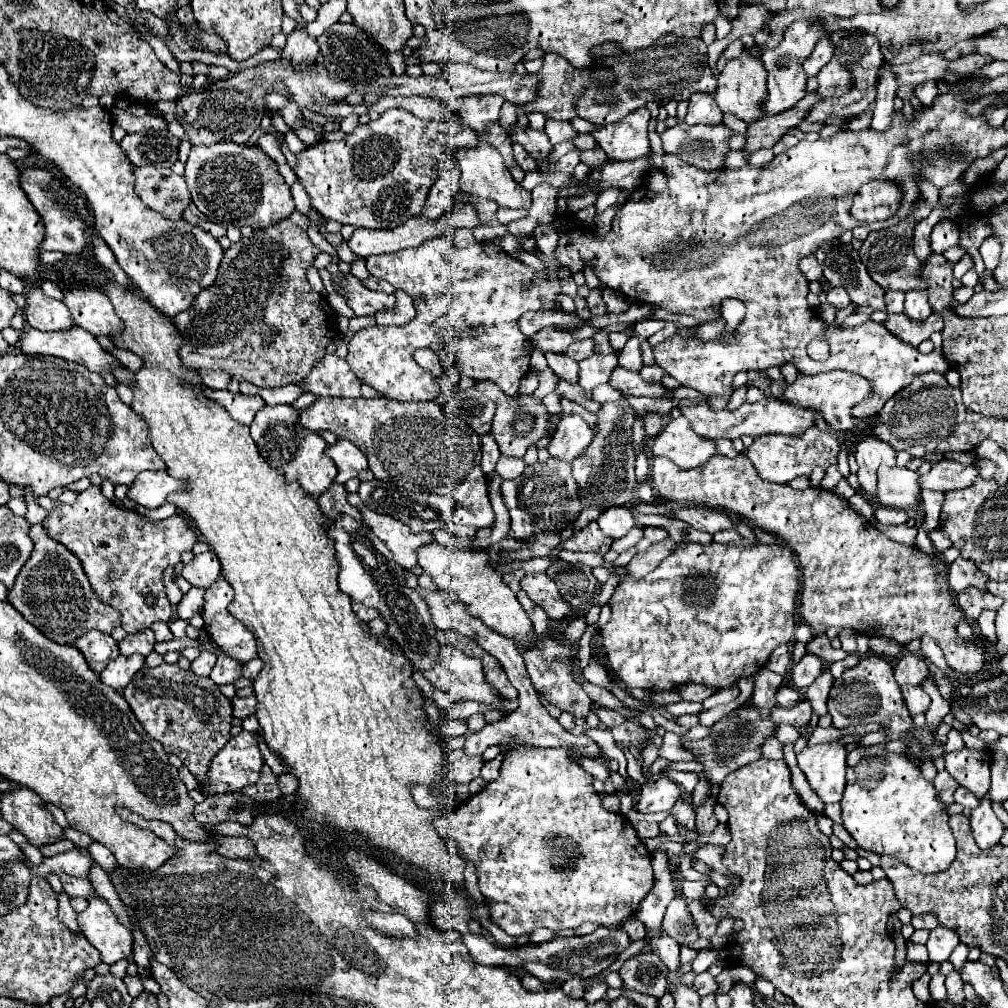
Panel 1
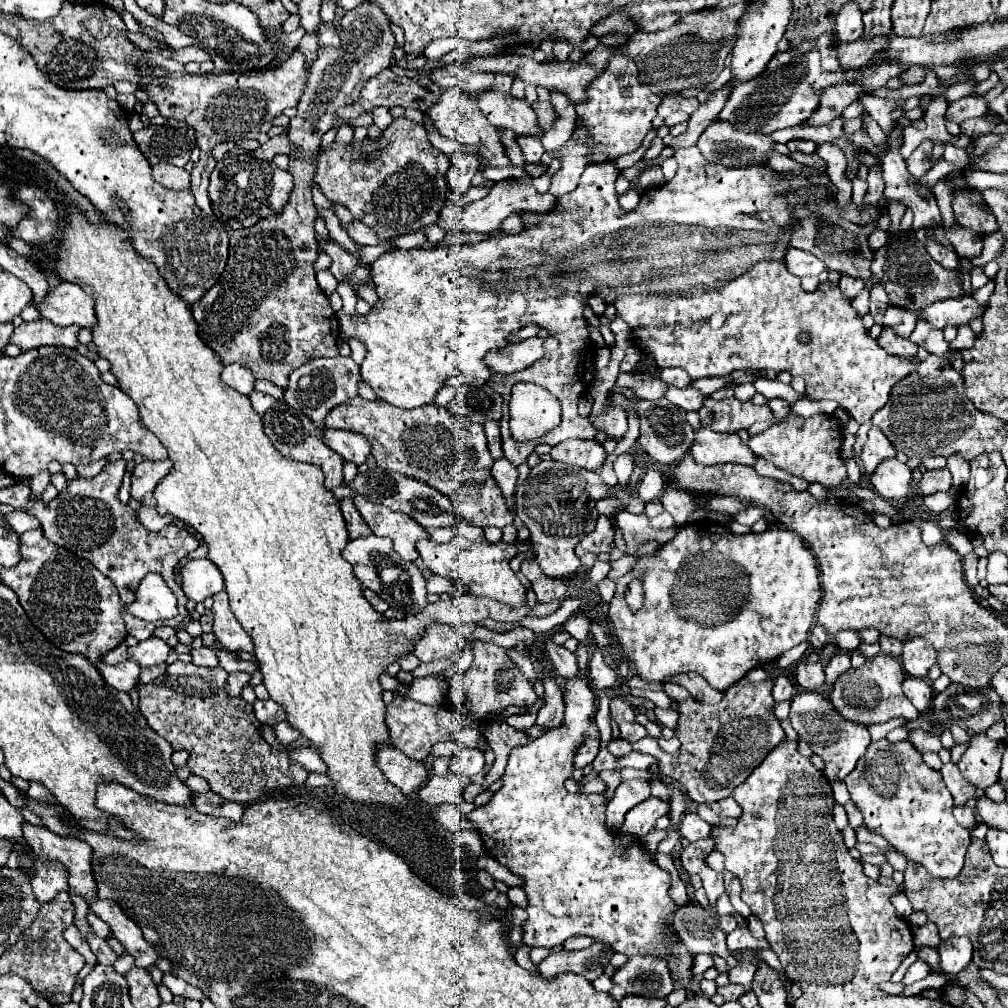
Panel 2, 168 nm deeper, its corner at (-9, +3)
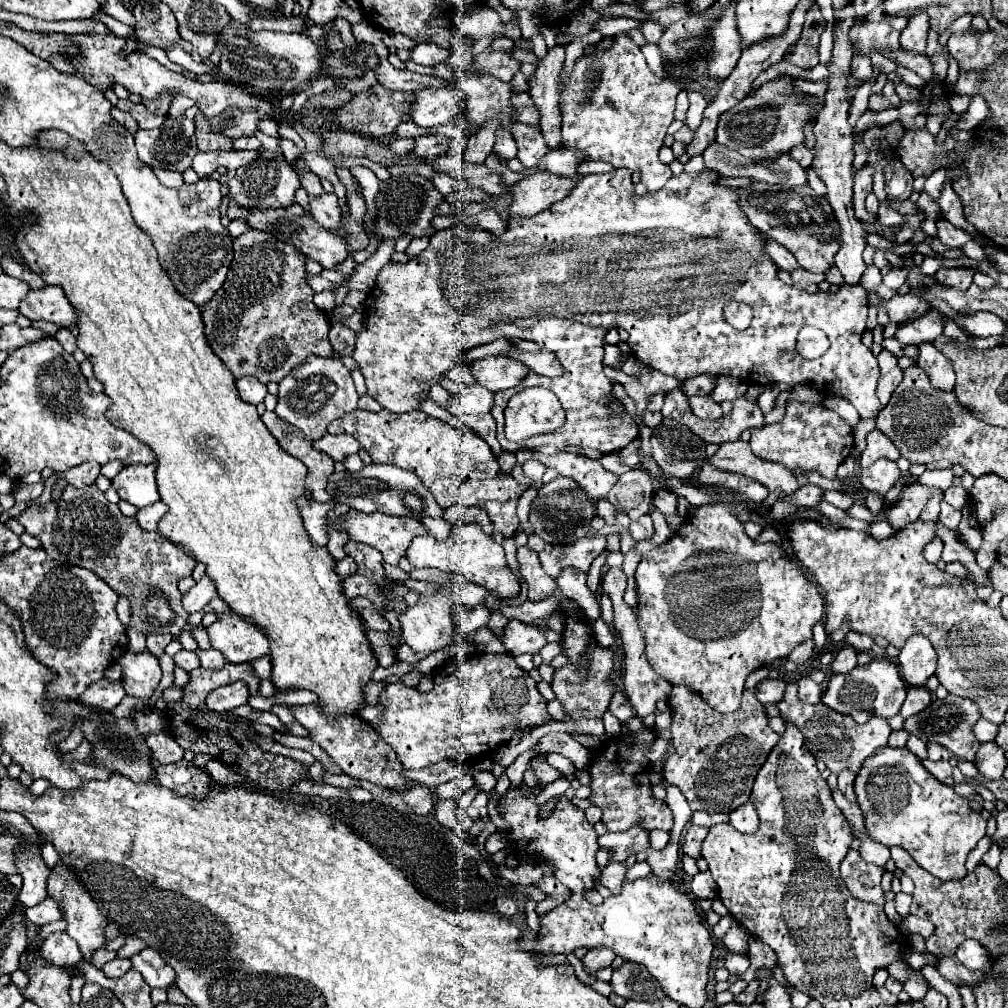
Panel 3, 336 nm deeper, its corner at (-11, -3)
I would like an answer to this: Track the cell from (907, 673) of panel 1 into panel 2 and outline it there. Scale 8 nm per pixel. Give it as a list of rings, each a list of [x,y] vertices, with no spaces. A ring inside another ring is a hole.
[[[912,639],[904,643],[900,661],[910,677],[926,679],[930,667],[936,663],[936,649],[924,639]]]

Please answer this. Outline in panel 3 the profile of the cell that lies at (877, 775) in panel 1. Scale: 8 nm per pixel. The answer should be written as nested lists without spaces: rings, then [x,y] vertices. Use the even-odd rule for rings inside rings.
[[[906,747],[878,749],[864,761],[854,789],[872,841],[886,847],[904,847],[922,869],[940,881],[962,879],[966,875],[966,855],[986,835],[986,821],[980,813],[972,811],[968,799],[930,775],[914,753]]]

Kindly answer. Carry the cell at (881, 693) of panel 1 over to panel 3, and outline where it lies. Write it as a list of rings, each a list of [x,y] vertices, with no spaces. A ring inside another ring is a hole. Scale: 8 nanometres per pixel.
[[[872,659],[868,665],[856,665],[850,673],[832,675],[828,689],[822,695],[822,703],[830,709],[850,715],[856,723],[866,723],[870,717],[890,719],[900,713],[900,707],[906,697],[906,685],[898,673],[898,667],[892,659]]]

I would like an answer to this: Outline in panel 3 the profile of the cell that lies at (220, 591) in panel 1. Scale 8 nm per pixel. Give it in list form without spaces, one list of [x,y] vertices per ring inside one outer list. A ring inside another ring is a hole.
[[[232,611],[226,615],[228,617],[206,627],[212,649],[218,649],[232,663],[250,663],[268,655],[270,643],[258,627],[246,623]]]

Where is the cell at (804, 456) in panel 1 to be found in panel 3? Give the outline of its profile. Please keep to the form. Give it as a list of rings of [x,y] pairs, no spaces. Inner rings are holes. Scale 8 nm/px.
[[[792,401],[786,403],[786,415],[782,421],[752,431],[750,447],[760,459],[782,463],[792,473],[818,471],[822,477],[834,479],[838,465],[852,453],[854,437],[852,427],[838,413],[822,405]]]

